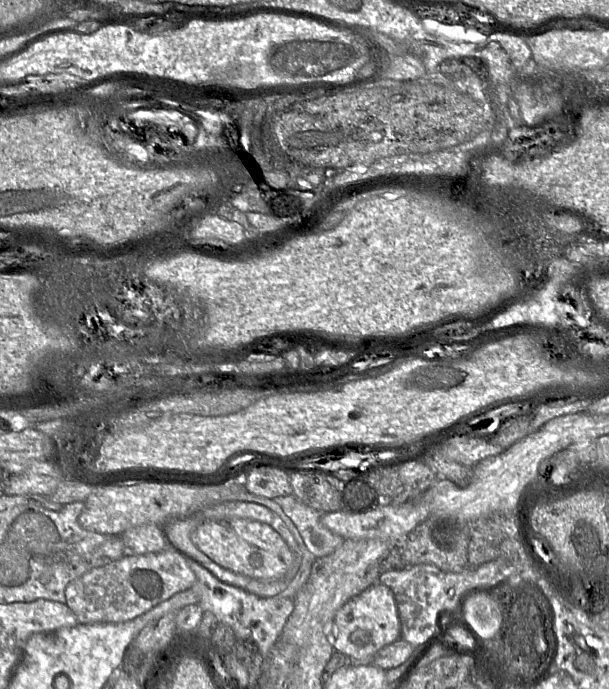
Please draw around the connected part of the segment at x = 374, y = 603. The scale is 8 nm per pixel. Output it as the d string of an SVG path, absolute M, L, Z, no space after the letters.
M374 584L346 602L333 621L336 630L335 650L351 657L355 664L371 664L374 655L384 646L401 638L401 622L393 591L382 584Z

